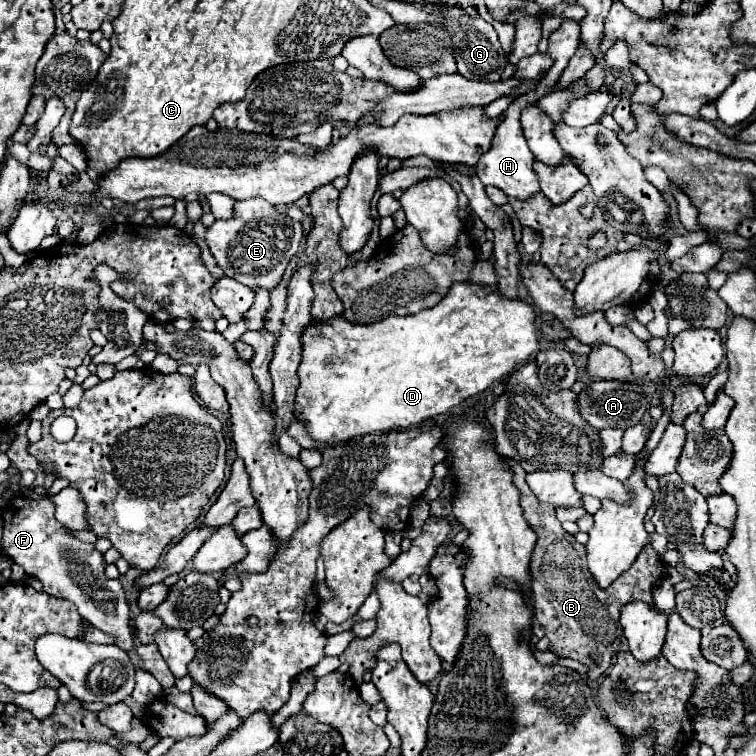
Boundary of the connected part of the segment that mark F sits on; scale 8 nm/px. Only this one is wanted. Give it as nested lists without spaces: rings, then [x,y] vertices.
[[[13,498],[3,508],[3,552],[23,566],[23,570],[39,578],[49,596],[73,602],[83,620],[115,638],[115,644],[125,652],[135,652],[135,636],[131,628],[131,612],[119,580],[107,580],[103,554],[93,544],[79,542],[55,520],[55,504],[47,498],[29,500]]]

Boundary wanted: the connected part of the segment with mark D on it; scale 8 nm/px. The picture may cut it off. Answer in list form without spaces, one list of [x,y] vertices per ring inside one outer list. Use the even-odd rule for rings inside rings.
[[[455,282],[447,296],[435,304],[433,308],[421,310],[419,314],[411,314],[411,316],[389,316],[383,318],[381,322],[375,324],[351,324],[345,318],[337,316],[331,318],[325,324],[309,324],[303,332],[303,358],[299,364],[299,390],[295,396],[295,418],[299,418],[307,428],[309,434],[319,440],[319,442],[327,442],[327,444],[337,444],[337,442],[347,442],[355,436],[365,436],[365,434],[377,434],[377,432],[389,432],[393,428],[409,428],[409,426],[417,426],[419,422],[423,422],[425,418],[435,418],[441,416],[445,412],[449,412],[453,406],[461,404],[463,400],[481,394],[483,390],[487,390],[491,384],[495,384],[497,380],[505,378],[507,374],[513,372],[513,368],[521,366],[523,362],[529,360],[529,356],[535,356],[539,352],[539,328],[537,328],[537,316],[535,316],[535,308],[527,302],[523,302],[521,298],[507,298],[505,294],[499,292],[497,286],[493,286],[491,292],[485,290],[485,284],[473,284],[473,282]]]

